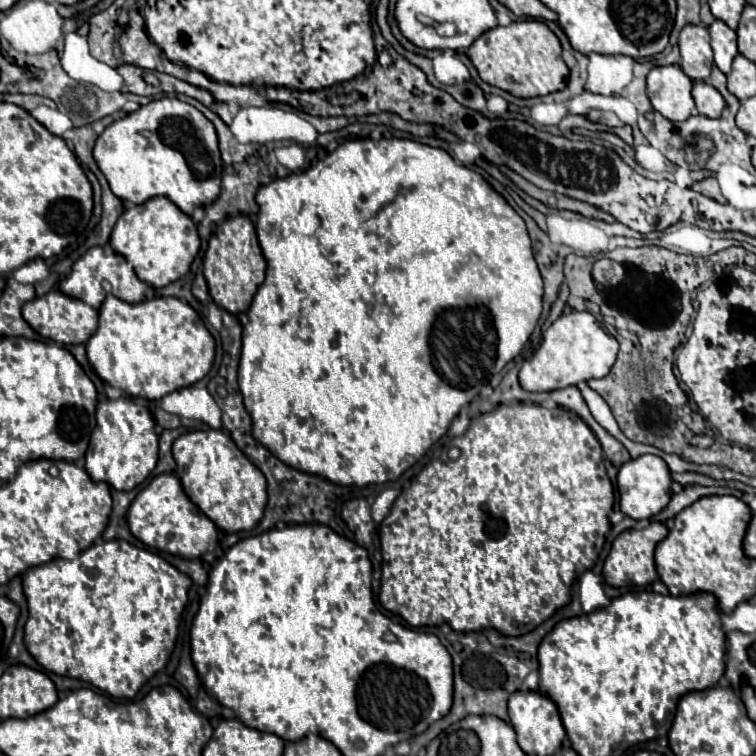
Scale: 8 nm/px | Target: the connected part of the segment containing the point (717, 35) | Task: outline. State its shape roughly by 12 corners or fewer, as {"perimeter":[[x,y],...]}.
{"perimeter":[[721,20],[709,26],[715,64],[723,74],[739,54],[737,34]]}

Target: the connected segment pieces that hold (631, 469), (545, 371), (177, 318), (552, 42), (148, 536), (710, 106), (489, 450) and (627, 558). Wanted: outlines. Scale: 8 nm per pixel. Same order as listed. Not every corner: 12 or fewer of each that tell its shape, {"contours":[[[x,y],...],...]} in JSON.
{"contours":[[[653,454],[619,468],[621,512],[647,520],[671,500],[671,472]],[[565,312],[519,370],[527,392],[603,378],[619,342]],[[107,296],[87,342],[133,398],[199,382],[215,340],[179,298]],[[545,22],[487,30],[467,56],[519,98],[563,90],[569,70]],[[175,474],[155,476],[127,524],[145,546],[181,558],[217,548],[217,526]],[[697,82],[691,94],[699,114],[719,118],[725,100],[707,82]],[[499,404],[379,524],[411,626],[527,634],[611,528],[591,428]],[[661,522],[621,532],[605,558],[609,586],[647,586]]]}

